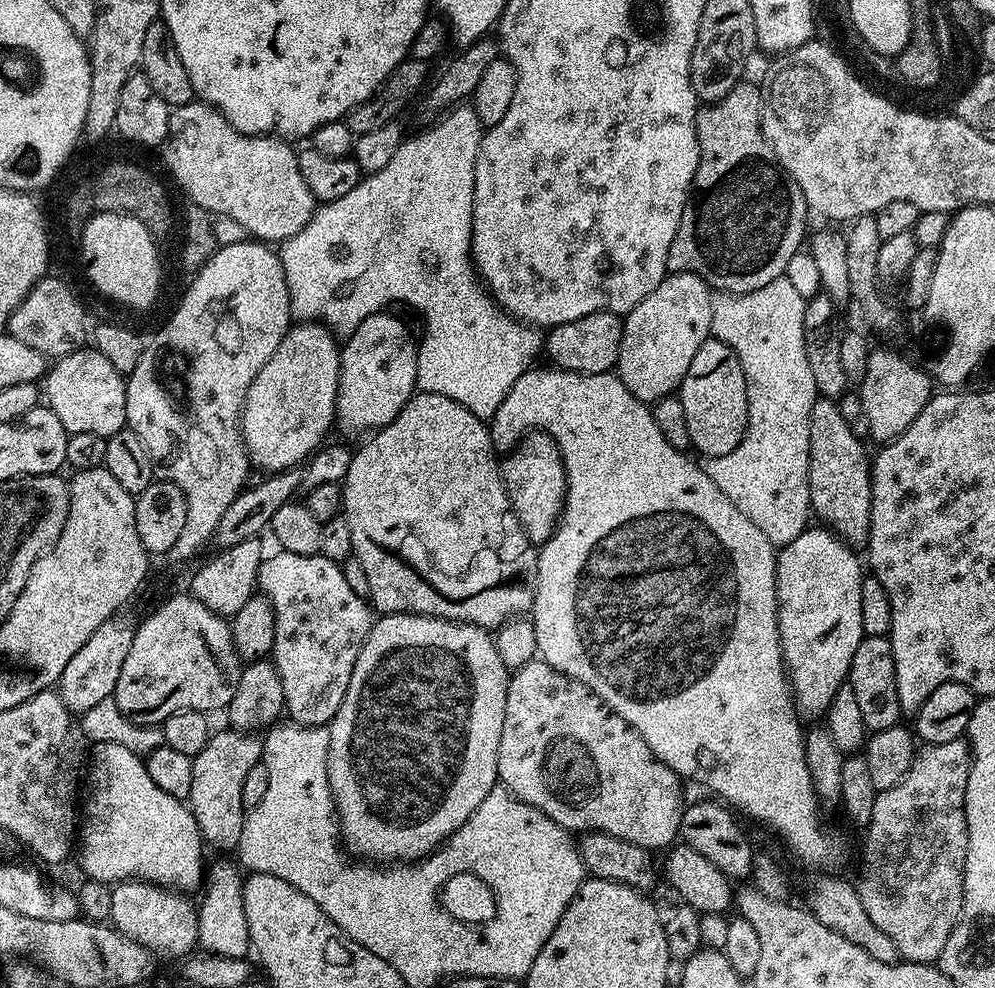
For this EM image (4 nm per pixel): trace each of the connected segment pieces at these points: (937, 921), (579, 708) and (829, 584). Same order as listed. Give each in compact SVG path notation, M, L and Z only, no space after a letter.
M959 738L941 745L924 744L902 782L890 786L890 790L876 793L874 814L866 825L864 861L860 864L860 880L855 881L856 893L862 898L870 922L889 936L905 961L914 964L939 961L942 950L946 950L946 938L950 938L962 914L968 845L964 799L971 765L972 750L967 739Z
M539 658L531 660L526 666L515 669L511 673L506 694L506 722L502 722L502 738L498 742L498 780L512 795L530 806L542 810L551 820L558 822L564 828L606 832L649 850L667 849L679 837L680 819L686 807L686 799L684 800L683 794L680 793L681 777L677 776L674 770L670 770L670 766L666 766L666 762L662 762L655 756L650 750L650 746L646 746L644 739L618 713L612 711L600 697L595 696L592 689L586 687L582 682L571 680L566 674L554 670L545 660Z
M809 526L805 528L802 534L798 534L798 538L794 538L794 542L783 545L776 554L776 613L778 614L778 634L780 635L780 645L784 651L784 662L788 669L788 679L792 685L796 707L801 713L809 712L810 715L816 716L827 713L830 706L830 698L834 698L834 694L838 694L838 690L848 678L850 670L850 662L854 662L854 650L858 650L858 642L862 642L865 638L862 630L862 582L865 573L860 572L860 564L862 568L862 560L855 556L853 549L849 547L845 541L839 536L833 534L827 527Z

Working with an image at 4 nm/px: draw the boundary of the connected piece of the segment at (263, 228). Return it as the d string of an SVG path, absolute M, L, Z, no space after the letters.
M193 102L183 104L170 111L168 138L162 145L164 160L172 171L174 179L189 197L191 203L202 206L210 214L225 216L233 220L240 228L245 228L249 237L260 242L283 242L314 215L318 207L316 195L306 186L306 178L302 178L302 170L298 166L297 149L292 149L287 139L275 134L267 136L247 136L230 126L228 119L213 108L211 104Z

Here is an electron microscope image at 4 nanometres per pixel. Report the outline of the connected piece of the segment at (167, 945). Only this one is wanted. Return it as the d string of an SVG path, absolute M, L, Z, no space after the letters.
M131 879L117 883L112 891L111 923L123 936L129 936L131 940L137 940L143 948L149 948L153 954L160 952L164 956L177 956L183 958L197 947L198 918L196 917L197 905L191 904L183 891L175 891L169 887L146 880Z

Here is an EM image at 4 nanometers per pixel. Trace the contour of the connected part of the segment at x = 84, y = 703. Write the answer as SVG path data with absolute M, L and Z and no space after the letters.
M117 614L106 618L90 638L66 662L66 670L62 670L58 681L58 691L62 702L73 714L82 714L90 710L90 706L98 706L98 702L109 699L116 688L118 674L122 674L122 662L126 662L126 654L130 654L130 642L134 642L134 634L138 627L137 617Z

